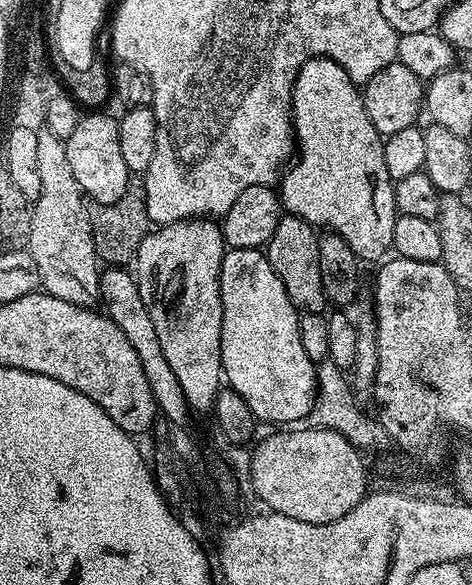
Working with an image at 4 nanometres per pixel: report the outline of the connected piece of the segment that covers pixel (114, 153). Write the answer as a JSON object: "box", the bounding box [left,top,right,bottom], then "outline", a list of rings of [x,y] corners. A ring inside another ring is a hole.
{"box":[65,111,130,205],"outline":[[[88,111],[81,116],[78,127],[65,139],[66,159],[78,179],[78,187],[89,202],[97,201],[105,205],[122,199],[128,190],[130,174],[118,144],[119,120],[105,111]]]}

